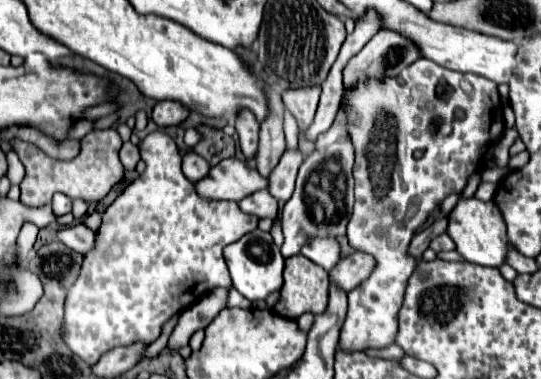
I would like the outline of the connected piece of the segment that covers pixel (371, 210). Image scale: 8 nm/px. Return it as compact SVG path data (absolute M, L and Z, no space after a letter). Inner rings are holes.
M418 58L396 78L376 80L362 76L354 88L344 92L340 108L346 116L346 130L356 156L356 204L348 222L348 242L354 250L370 254L376 260L372 274L348 294L348 314L340 332L340 348L386 348L394 342L398 330L398 310L402 306L406 282L418 266L418 260L408 252L410 242L416 230L426 224L428 216L444 202L446 196L460 194L466 188L468 178L484 162L482 148L496 144L504 134L502 104L496 82L478 74L442 68L428 58ZM458 110L462 110L462 118L456 118Z

